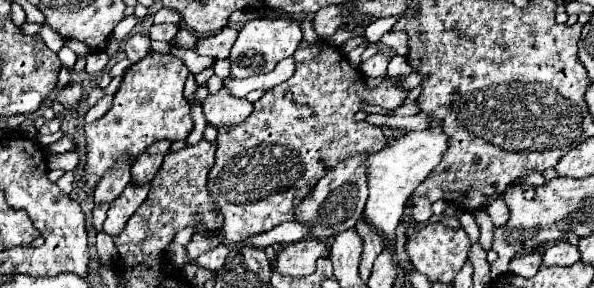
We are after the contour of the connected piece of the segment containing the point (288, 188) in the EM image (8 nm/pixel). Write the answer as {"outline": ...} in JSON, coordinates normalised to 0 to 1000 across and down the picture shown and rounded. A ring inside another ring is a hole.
{"outline":[[[508,139],[492,201],[498,215],[492,271],[448,313],[448,326],[428,361],[428,389],[404,438],[394,438],[391,451],[367,451],[367,521],[364,563],[350,604],[350,667],[367,729],[377,743],[370,813],[380,840],[404,847],[424,813],[448,806],[481,764],[495,764],[495,708],[505,701],[505,688],[512,688],[512,674],[519,674],[519,660],[545,604],[586,549],[643,521],[643,444],[626,438],[614,417],[599,420],[596,396],[606,382],[609,347],[646,375],[670,375],[687,333],[687,319],[663,306],[660,285],[646,285],[633,313],[620,313],[609,257],[589,229],[576,174],[545,139],[529,153]]]}

